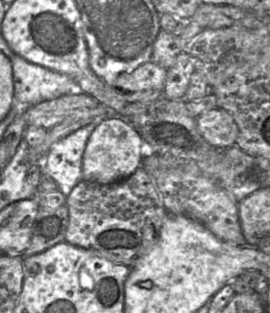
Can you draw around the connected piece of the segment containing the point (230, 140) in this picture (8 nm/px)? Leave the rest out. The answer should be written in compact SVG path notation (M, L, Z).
M223 109L205 111L196 118L201 136L212 146L226 149L234 146L238 136L238 126L233 117Z

